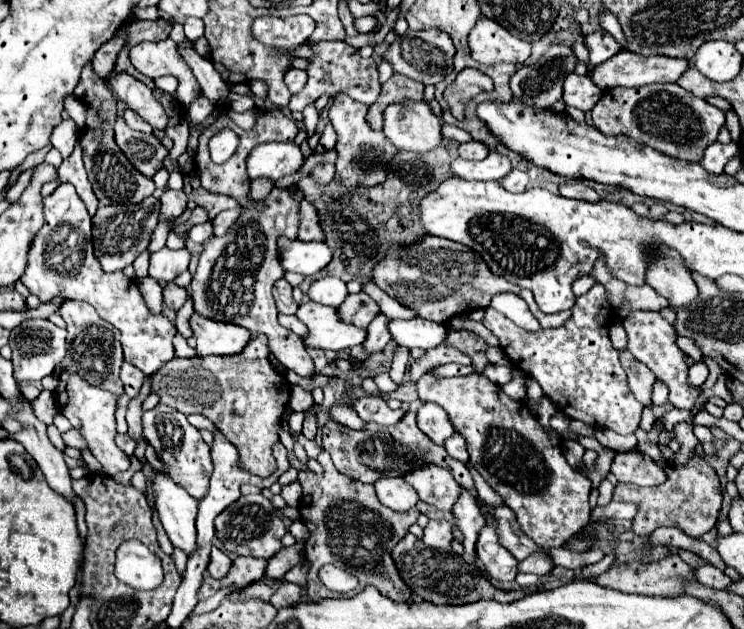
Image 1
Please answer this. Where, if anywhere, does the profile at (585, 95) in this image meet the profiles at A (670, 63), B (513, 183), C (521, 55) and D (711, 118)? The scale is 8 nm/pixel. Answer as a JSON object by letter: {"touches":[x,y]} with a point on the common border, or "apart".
{"A":{"touches":[594,82]},"B":"apart","C":"apart","D":{"touches":[597,101]}}

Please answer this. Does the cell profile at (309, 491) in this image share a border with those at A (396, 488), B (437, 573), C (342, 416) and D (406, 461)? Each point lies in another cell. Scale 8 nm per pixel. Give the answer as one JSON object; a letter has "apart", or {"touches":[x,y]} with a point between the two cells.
{"A":{"touches":[388,506]},"B":{"touches":[397,567]},"C":"apart","D":{"touches":[342,472]}}

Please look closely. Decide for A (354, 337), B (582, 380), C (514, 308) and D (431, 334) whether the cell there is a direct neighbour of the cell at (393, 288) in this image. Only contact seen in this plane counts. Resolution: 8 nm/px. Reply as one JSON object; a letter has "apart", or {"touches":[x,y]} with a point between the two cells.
{"A":"apart","B":{"touches":[558,326]},"C":{"touches":[523,300]},"D":{"touches":[430,320]}}

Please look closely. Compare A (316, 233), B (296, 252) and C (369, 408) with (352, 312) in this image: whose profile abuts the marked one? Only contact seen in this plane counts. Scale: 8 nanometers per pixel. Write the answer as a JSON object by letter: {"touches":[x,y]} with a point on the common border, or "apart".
{"A":"apart","B":"apart","C":"apart"}

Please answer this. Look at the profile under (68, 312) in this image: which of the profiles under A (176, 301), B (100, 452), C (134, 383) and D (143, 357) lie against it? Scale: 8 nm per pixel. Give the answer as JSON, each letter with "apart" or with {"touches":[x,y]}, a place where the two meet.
{"A":"apart","B":{"touches":[91,384]},"C":{"touches":[119,376]},"D":{"touches":[105,320]}}

